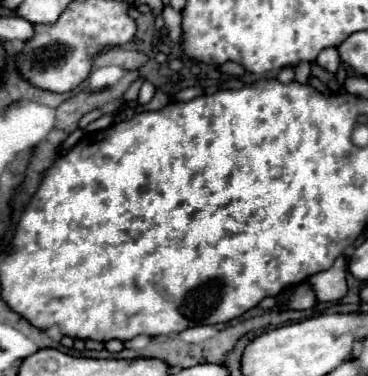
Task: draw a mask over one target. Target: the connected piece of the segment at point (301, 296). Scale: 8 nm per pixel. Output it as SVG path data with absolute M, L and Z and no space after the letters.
M304 283L294 289L294 293L292 293L290 301L288 301L288 307L290 309L310 309L314 305L316 305L316 297L310 291L310 287L304 285Z

